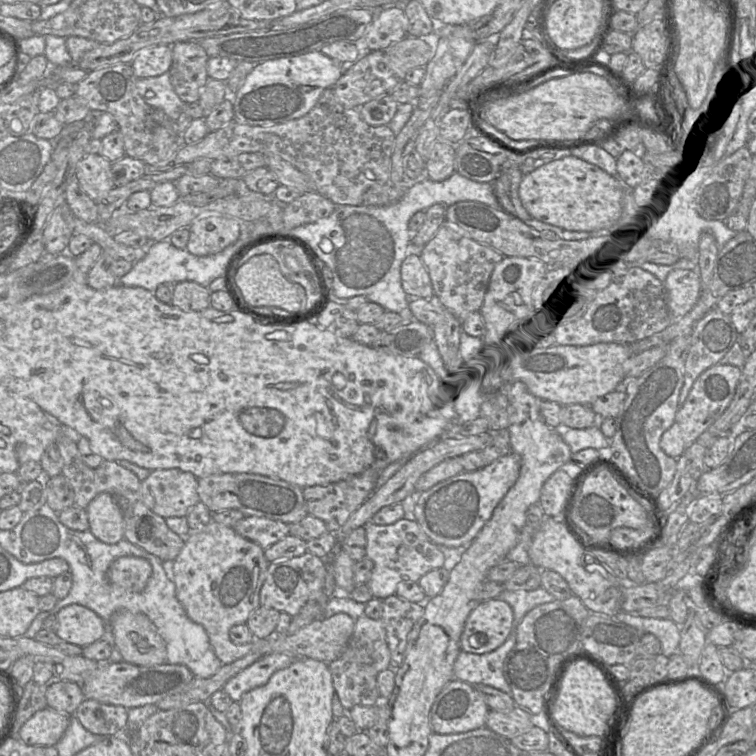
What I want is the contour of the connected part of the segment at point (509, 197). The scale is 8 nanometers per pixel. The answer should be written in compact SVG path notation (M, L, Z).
M519 168L502 170L500 176L493 182L493 189L502 209L528 224L531 216L523 207L518 193L522 177Z

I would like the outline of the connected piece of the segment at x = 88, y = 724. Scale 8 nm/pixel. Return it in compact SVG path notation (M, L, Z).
M89 698L81 702L74 715L86 730L105 736L112 736L125 729L128 721L127 708Z

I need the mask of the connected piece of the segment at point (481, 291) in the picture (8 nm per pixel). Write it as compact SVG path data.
M446 220L435 237L419 250L419 256L429 273L436 301L460 321L480 311L491 274L503 259L494 249L451 229Z

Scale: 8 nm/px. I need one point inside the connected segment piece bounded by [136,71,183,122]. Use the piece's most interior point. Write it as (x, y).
(157, 91)

